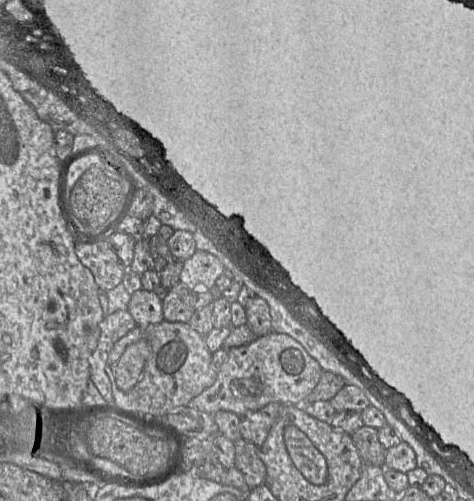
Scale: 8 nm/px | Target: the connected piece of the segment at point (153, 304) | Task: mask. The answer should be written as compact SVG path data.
M143 288L131 294L128 312L136 325L146 329L151 324L159 324L164 320L163 300L154 291Z

